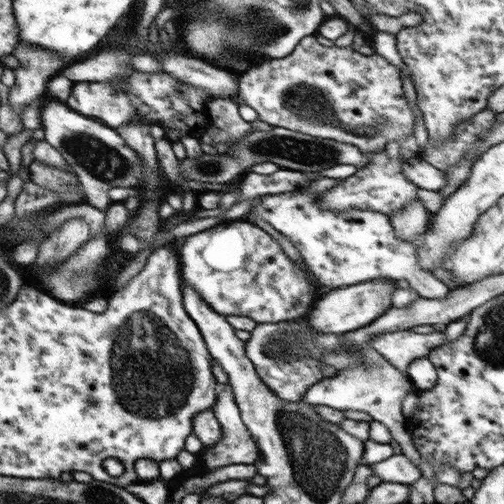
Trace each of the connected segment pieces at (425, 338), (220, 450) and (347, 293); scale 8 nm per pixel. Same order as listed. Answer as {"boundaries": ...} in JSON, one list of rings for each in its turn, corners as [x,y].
{"boundaries":[[[[410,329],[383,332],[371,338],[368,346],[376,349],[378,354],[408,378],[407,369],[417,358],[430,355],[431,350],[445,342],[445,332],[436,330],[429,334],[419,334]]],[[[218,392],[217,404],[212,410],[222,426],[222,439],[201,451],[199,460],[206,466],[206,471],[228,464],[254,464],[259,457],[258,447],[243,424],[234,393]]],[[[368,280],[342,288],[332,288],[317,297],[312,310],[306,314],[313,330],[330,334],[349,333],[365,327],[391,307],[391,294],[398,288],[395,282]]]]}

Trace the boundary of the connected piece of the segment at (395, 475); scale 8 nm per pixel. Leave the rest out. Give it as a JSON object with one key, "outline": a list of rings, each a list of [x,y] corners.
{"outline":[[[394,455],[385,461],[369,465],[373,475],[378,476],[381,482],[399,482],[400,484],[410,484],[418,480],[421,473],[418,467],[405,455]]]}

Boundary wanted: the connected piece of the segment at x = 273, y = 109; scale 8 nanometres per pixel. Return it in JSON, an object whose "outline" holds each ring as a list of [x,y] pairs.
{"outline":[[[310,35],[304,37],[298,44],[294,47],[294,50],[285,57],[268,59],[266,62],[252,67],[242,74],[240,74],[239,87],[236,92],[236,104],[238,106],[246,104],[253,108],[261,121],[270,124],[270,126],[286,128],[288,130],[293,130],[294,132],[300,132],[306,134],[313,138],[322,138],[335,140],[336,142],[345,142],[346,144],[351,144],[356,148],[359,148],[362,153],[372,154],[378,152],[378,150],[385,149],[386,144],[389,142],[402,142],[414,134],[414,128],[416,128],[416,114],[414,110],[408,104],[408,100],[404,97],[404,90],[402,89],[402,79],[401,72],[397,66],[389,63],[383,56],[378,53],[372,55],[364,55],[352,47],[340,48],[339,46],[333,45],[330,47],[323,46],[316,41],[316,35]]]}

